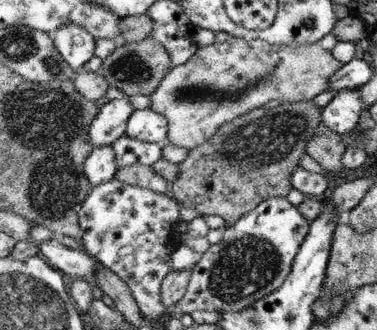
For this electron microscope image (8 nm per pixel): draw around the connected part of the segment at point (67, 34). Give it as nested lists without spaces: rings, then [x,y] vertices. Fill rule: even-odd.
[[[76,24],[61,25],[51,36],[54,38],[55,46],[75,73],[83,71],[83,65],[94,56],[95,37],[92,37],[87,29]]]

